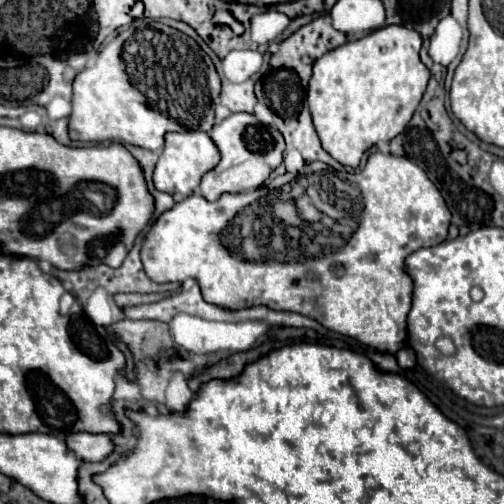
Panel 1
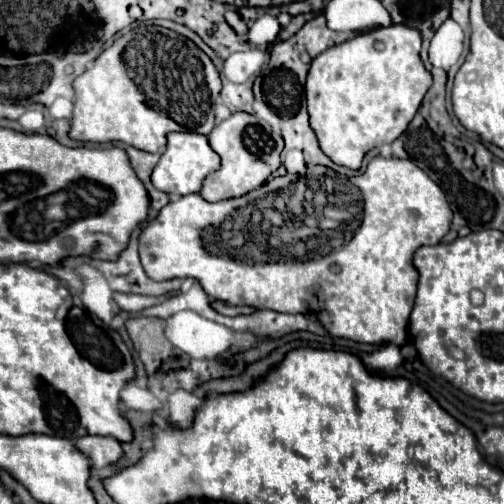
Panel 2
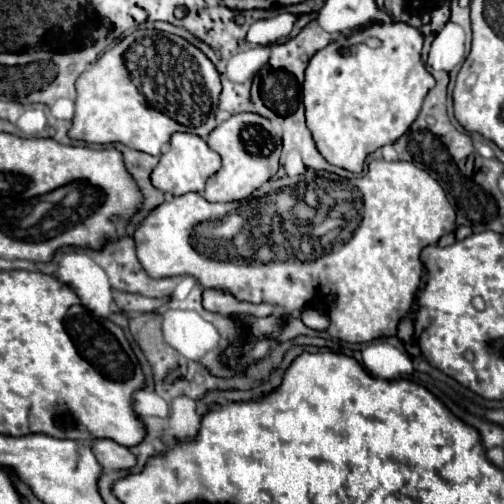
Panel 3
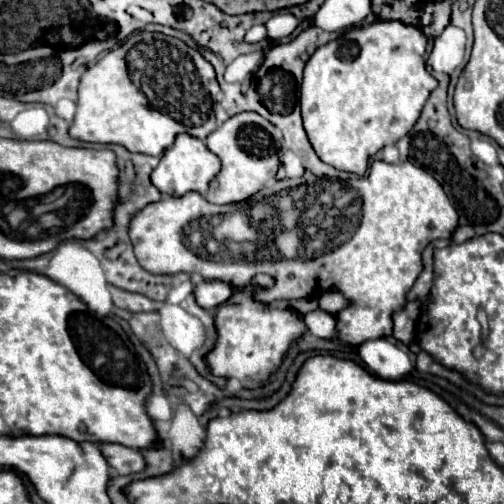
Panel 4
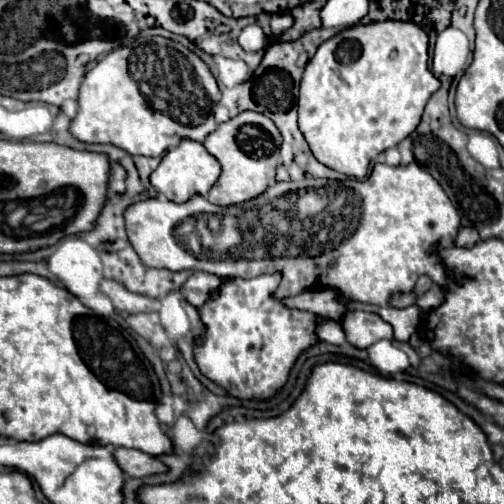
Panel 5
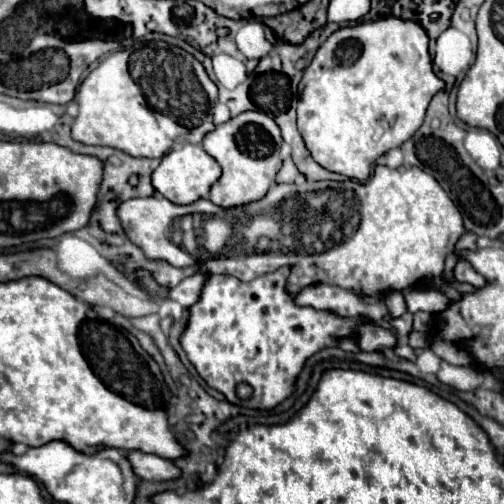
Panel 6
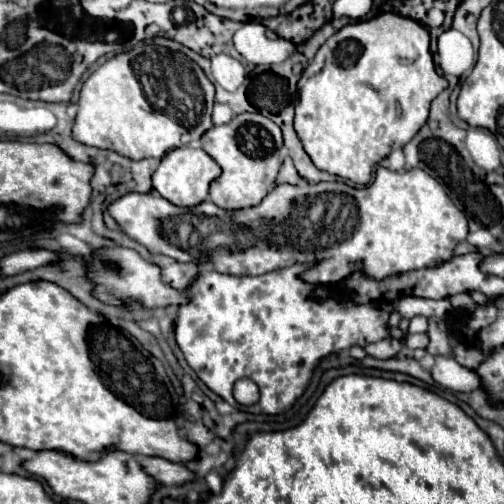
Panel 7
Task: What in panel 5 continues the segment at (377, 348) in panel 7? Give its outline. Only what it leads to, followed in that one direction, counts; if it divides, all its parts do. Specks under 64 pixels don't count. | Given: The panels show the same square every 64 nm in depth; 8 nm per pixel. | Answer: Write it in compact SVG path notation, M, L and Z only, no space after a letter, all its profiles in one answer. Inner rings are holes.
M350 312L342 320L346 340L356 348L368 348L378 340L394 340L392 326L374 312Z

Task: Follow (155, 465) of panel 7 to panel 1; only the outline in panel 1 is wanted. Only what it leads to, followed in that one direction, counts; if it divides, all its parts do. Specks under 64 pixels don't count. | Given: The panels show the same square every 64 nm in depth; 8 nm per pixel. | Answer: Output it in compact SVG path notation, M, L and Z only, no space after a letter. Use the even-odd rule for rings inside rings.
M88 432L68 434L66 444L86 462L102 462L114 452L114 442L112 436L108 434L88 434Z

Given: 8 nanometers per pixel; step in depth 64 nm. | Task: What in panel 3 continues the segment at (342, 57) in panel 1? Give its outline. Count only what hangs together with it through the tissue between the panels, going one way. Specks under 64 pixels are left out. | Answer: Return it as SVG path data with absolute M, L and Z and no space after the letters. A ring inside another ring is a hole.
M390 22L390 24L370 24L370 26L364 26L360 28L358 32L352 32L348 38L338 38L334 40L332 44L328 44L326 48L322 48L320 52L316 52L312 56L312 60L308 62L308 68L306 68L306 80L304 80L304 86L302 86L302 94L304 94L304 106L306 106L306 126L316 142L316 148L318 152L334 166L338 168L344 168L348 172L354 172L354 174L360 174L364 170L364 162L368 158L368 154L372 154L374 150L382 148L384 144L394 144L408 128L410 124L416 120L420 108L422 108L422 102L426 98L426 94L430 92L430 88L434 88L436 80L432 78L432 74L426 70L422 58L420 58L420 52L422 52L422 34L410 26L410 24L404 24L404 22Z

